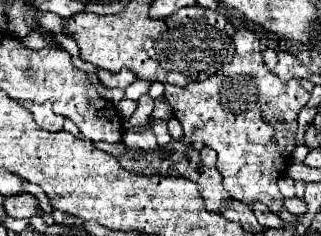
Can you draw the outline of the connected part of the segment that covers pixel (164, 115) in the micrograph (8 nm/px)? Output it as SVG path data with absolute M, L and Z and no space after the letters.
M159 97L159 99L155 99L155 109L153 109L153 113L151 113L155 119L165 119L165 121L169 121L171 117L173 117L173 113L171 113L171 107L165 103L165 99L163 97Z

